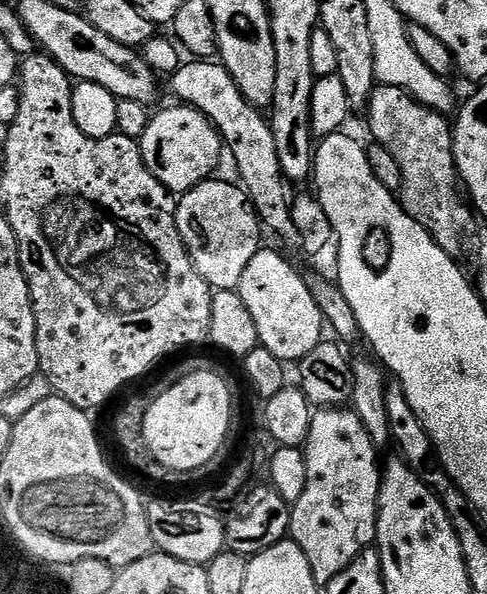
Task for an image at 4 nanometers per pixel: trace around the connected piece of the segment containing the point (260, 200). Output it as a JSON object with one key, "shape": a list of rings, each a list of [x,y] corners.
{"shape":[[[185,60],[181,67],[168,79],[169,90],[178,103],[194,106],[207,116],[221,135],[224,149],[237,165],[240,185],[249,195],[253,209],[261,219],[264,229],[289,246],[300,247],[300,232],[292,219],[292,204],[295,197],[290,183],[281,173],[279,148],[275,148],[275,132],[270,119],[265,118],[258,107],[245,99],[235,84],[231,72],[217,60]]]}

